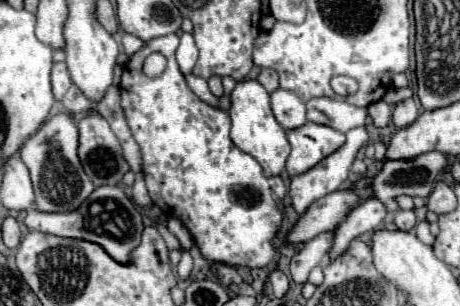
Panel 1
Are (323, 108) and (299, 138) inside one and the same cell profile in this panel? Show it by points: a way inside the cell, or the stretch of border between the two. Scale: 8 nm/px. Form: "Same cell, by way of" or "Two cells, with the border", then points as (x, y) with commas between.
Two cells, with the border (307, 122), (328, 125), (329, 127), (332, 127), (333, 129), (338, 129), (340, 132), (346, 134)

